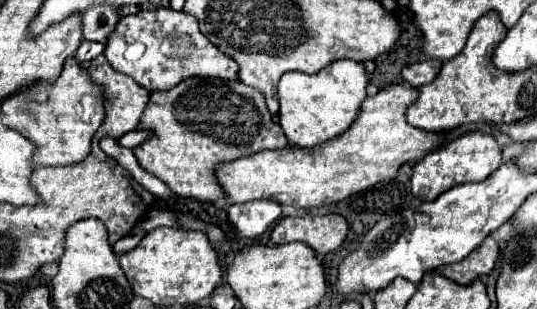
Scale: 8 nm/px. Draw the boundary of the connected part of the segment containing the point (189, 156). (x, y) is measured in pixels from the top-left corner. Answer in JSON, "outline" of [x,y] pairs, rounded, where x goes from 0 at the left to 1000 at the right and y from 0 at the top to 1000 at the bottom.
{"outline":[[[356,249],[326,275],[311,294],[285,294],[274,333],[274,353],[263,379],[259,417],[281,417],[285,443],[248,482],[259,534],[277,553],[281,566],[296,573],[318,618],[333,638],[385,650],[412,663],[419,650],[415,605],[400,573],[400,540],[412,528],[430,528],[449,508],[475,502],[479,489],[493,482],[527,482],[538,469],[534,437],[527,430],[520,398],[508,398],[508,379],[493,340],[490,301],[482,288],[464,282],[449,262],[423,262],[423,256],[374,256]]]}

